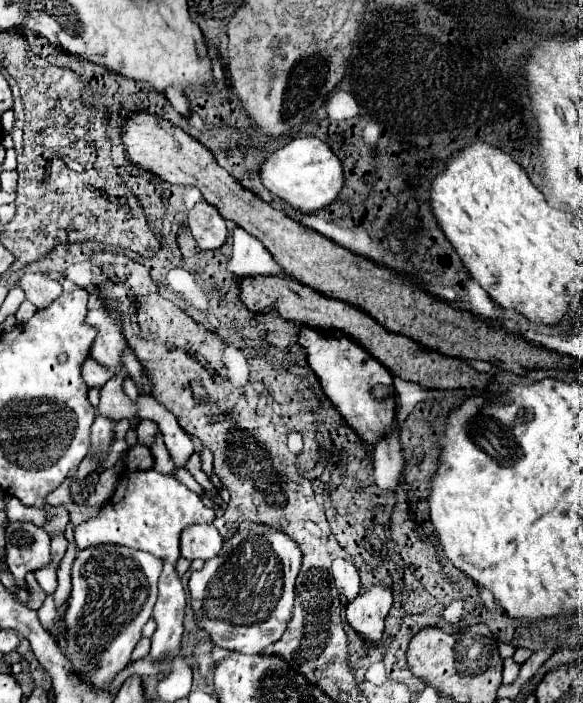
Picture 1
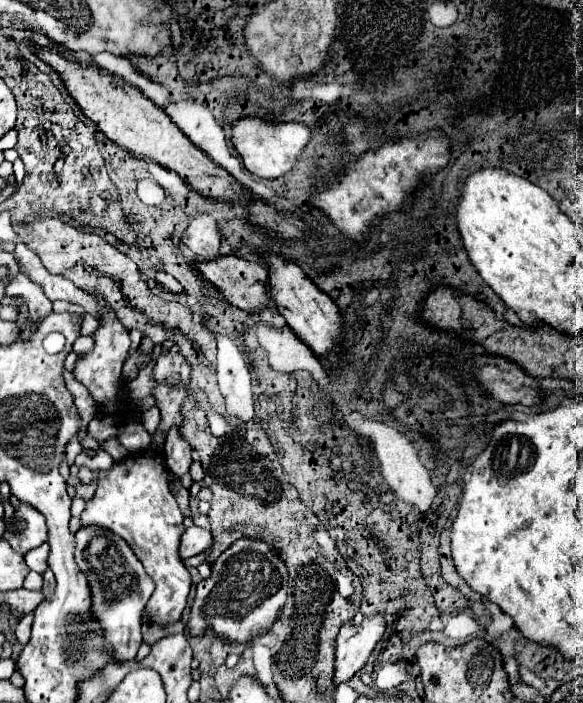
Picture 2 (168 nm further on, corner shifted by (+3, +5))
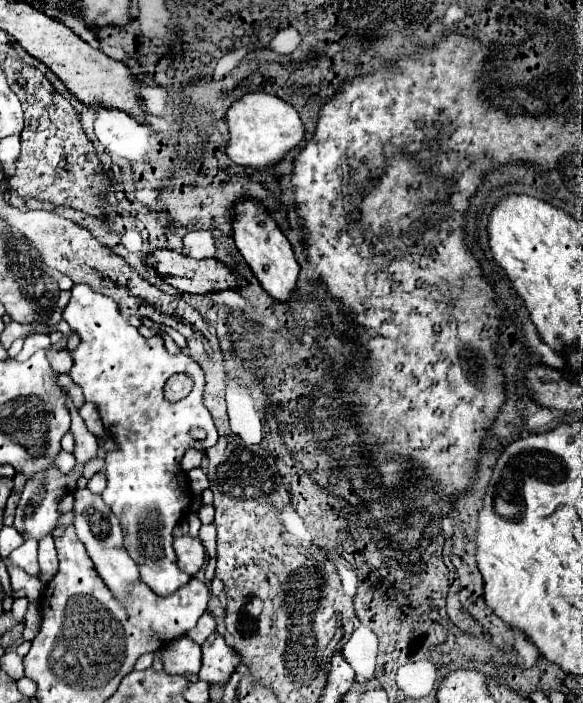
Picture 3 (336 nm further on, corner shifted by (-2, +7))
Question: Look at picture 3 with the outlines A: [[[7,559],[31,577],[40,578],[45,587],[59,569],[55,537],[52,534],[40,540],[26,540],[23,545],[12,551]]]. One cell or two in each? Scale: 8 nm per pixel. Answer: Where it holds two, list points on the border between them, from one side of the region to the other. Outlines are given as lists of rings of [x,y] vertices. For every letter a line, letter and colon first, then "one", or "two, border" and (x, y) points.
A: two, border (39, 540), (37, 561), (40, 577)

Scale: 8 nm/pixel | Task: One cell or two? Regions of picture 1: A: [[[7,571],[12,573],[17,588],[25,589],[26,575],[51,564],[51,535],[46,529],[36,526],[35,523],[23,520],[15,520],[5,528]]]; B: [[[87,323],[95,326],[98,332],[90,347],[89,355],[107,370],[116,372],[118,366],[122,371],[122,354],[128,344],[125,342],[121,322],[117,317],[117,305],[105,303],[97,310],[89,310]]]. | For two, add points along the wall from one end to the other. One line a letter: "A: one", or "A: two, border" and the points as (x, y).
A: one
B: one

